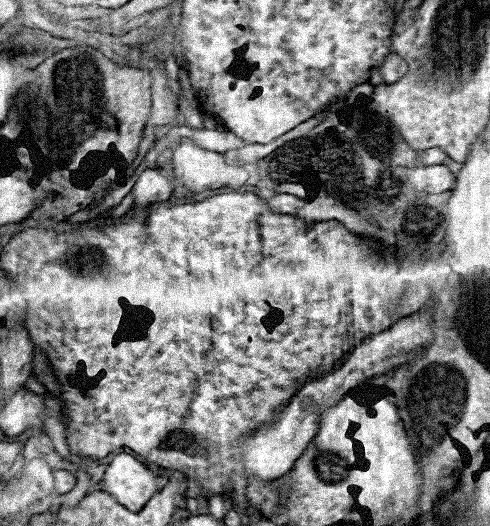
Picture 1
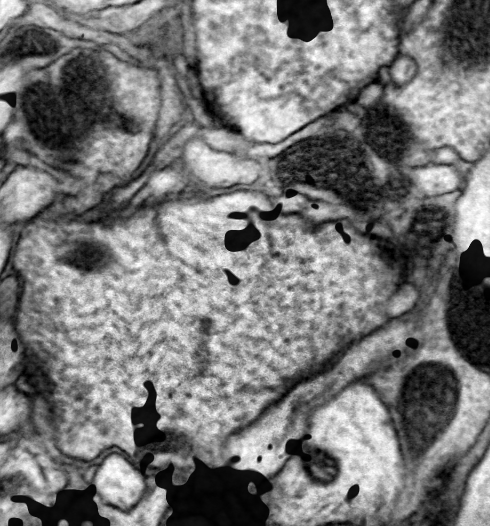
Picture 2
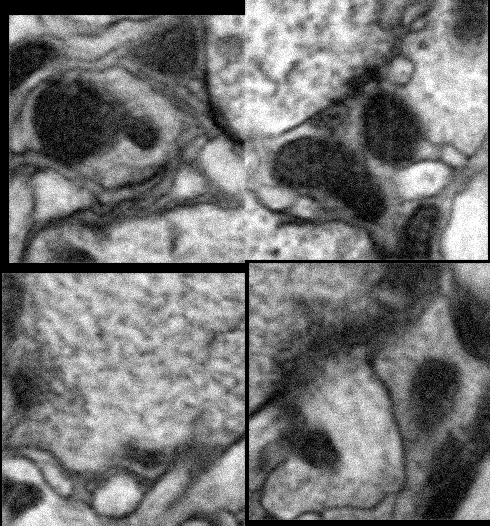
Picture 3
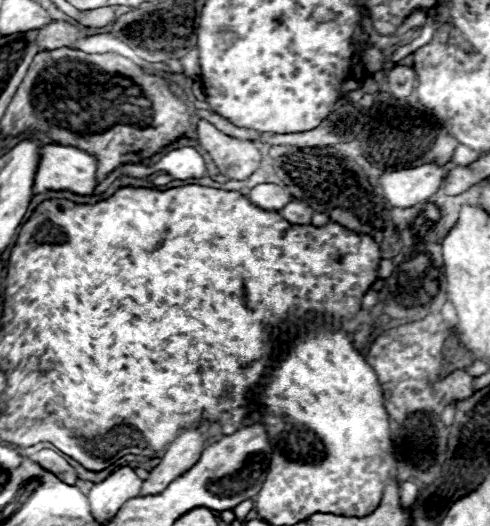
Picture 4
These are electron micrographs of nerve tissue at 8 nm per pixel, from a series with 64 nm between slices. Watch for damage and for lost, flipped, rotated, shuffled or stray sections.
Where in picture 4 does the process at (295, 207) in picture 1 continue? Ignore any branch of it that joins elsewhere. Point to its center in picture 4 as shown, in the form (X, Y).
(268, 197)

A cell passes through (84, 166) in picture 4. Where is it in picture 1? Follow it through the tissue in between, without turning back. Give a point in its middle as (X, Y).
(10, 200)

